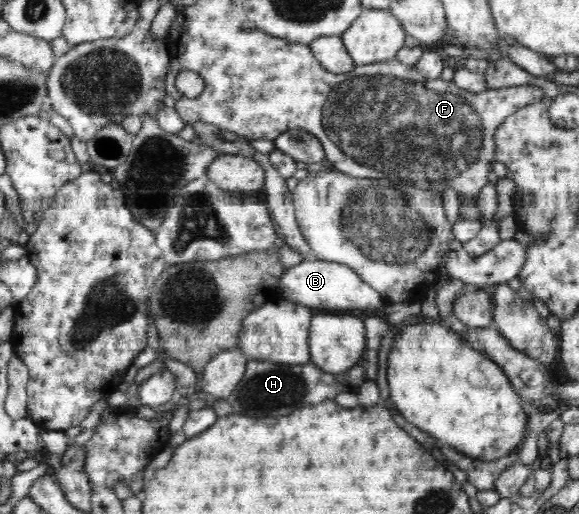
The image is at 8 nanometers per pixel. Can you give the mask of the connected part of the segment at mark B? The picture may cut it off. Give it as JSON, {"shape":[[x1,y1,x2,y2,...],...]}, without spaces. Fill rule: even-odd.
{"shape":[[325,260,309,261,289,267,279,278,277,294,309,308,323,310,379,308,385,299,371,285,345,264]]}

